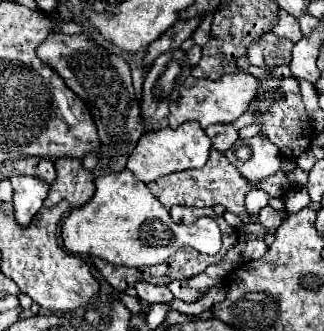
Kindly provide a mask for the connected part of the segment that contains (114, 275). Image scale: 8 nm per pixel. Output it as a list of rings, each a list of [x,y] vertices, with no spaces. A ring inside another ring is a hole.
[[[92,257],[92,263],[96,265],[96,269],[102,273],[102,277],[118,291],[126,291],[128,287],[132,287],[138,279],[140,279],[140,271],[138,269],[128,269],[128,267],[116,267],[116,265],[108,265],[102,259]]]

